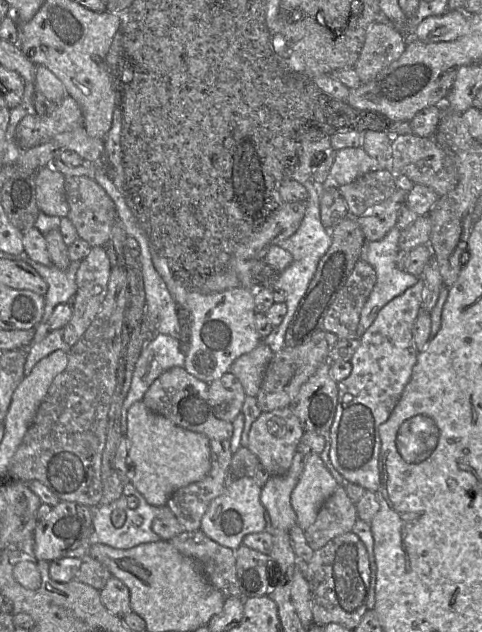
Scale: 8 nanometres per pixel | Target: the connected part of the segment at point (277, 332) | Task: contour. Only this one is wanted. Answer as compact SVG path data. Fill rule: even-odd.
M310 179L306 180L303 185L307 189L308 197L306 200L306 210L302 222L298 230L291 237L278 244L280 247L292 254L293 261L284 271L282 271L282 274L274 287L269 288L272 291L283 290L286 293L287 312L283 318L283 321L280 325L274 327L271 333L263 339L263 341L275 354L285 347L285 333L289 322L291 321L300 300L305 294L316 272L320 259L324 256L332 244L331 231L322 225L320 218L319 199L321 188Z

